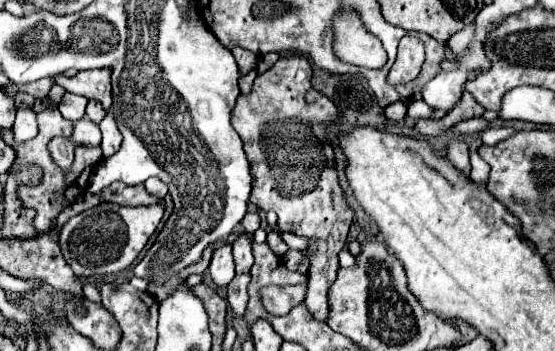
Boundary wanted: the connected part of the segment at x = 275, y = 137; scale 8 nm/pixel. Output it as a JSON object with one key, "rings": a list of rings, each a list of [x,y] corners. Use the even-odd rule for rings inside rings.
{"rings":[[[303,56],[279,58],[273,68],[269,68],[265,74],[255,78],[253,88],[257,90],[253,90],[251,94],[241,94],[237,98],[231,124],[243,140],[247,158],[251,162],[253,180],[257,180],[257,184],[253,184],[251,202],[265,212],[267,210],[277,212],[277,226],[281,232],[291,232],[297,236],[307,236],[317,240],[317,244],[309,248],[313,254],[309,258],[311,266],[309,266],[309,288],[307,288],[305,304],[315,320],[327,322],[327,316],[329,316],[327,292],[339,270],[339,252],[343,250],[347,242],[353,210],[347,206],[343,198],[343,190],[339,188],[333,148],[323,128],[329,120],[337,116],[337,108],[327,96],[313,90],[309,80],[311,80],[311,64],[307,58]]]}

